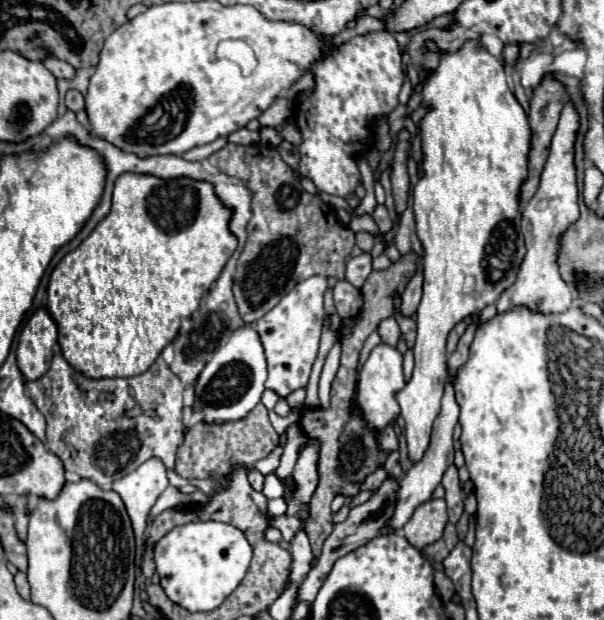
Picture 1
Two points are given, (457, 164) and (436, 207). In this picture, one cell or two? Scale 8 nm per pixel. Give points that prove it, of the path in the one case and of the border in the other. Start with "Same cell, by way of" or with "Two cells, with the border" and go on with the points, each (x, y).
Same cell, by way of (457, 181)

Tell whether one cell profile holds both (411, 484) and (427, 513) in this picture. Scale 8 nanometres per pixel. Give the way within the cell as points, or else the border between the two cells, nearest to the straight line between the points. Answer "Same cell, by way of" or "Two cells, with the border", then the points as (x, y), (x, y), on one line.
Two cells, with the border (401, 532), (406, 522), (412, 517), (414, 510), (432, 498)

